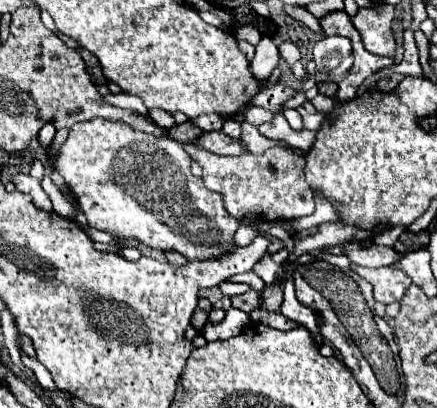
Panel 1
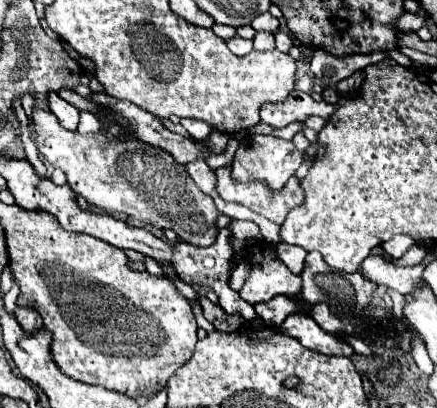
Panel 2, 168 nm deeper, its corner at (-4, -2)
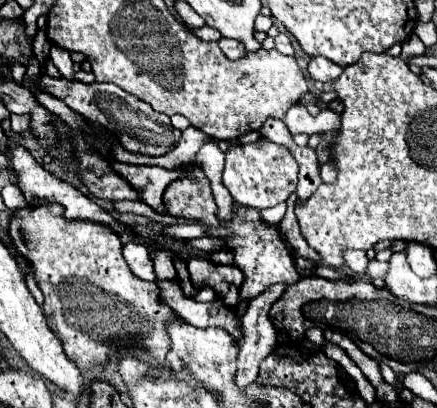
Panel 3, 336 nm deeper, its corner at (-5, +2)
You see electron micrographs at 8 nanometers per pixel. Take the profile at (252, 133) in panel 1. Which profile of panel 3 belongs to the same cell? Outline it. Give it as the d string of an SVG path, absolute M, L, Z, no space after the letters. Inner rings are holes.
M258 140L252 144L232 146L226 152L226 166L222 176L224 186L234 200L254 208L270 208L280 202L286 202L298 184L298 164L292 154L268 140Z

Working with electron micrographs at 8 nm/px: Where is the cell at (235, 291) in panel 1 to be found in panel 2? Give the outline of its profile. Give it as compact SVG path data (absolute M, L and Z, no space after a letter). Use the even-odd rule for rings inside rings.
M265 242L251 244L247 248L247 260L251 262L251 272L241 288L241 298L249 304L267 302L275 296L297 296L301 290L301 276L293 274L275 254L273 246Z

